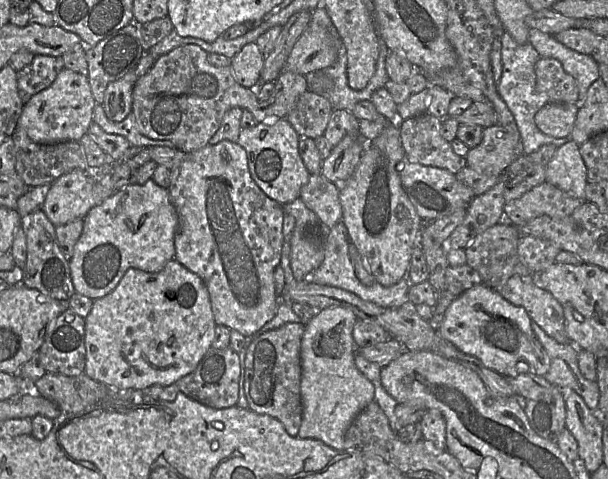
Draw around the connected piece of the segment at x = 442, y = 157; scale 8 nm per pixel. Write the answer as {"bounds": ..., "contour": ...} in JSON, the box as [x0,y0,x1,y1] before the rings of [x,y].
{"bounds":[399,112,467,174],"contour":[[[428,112],[399,122],[402,146],[411,161],[456,174],[467,166],[466,159],[457,155],[442,137],[441,124],[439,118]]]}

